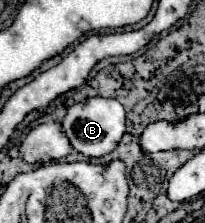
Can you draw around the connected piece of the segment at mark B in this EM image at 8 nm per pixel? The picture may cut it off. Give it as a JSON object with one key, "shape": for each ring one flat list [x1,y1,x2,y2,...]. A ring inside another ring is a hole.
{"shape":[[94,97,84,103,72,105,60,123,76,151,80,151,88,157,102,157,106,153,112,153,116,149,116,145,120,143,124,129,126,129,126,115,124,115,124,107,120,105,120,101]]}

